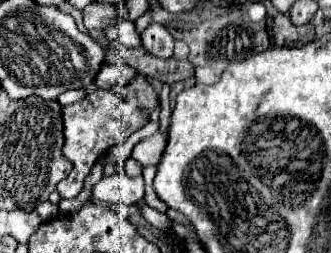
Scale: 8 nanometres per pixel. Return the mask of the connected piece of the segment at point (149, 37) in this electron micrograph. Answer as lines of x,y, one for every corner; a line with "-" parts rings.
151,23
151,25
141,33
141,41
143,41
143,49
145,49
149,55
161,57
161,59
173,57
175,39
171,37
171,33
169,33
163,25

